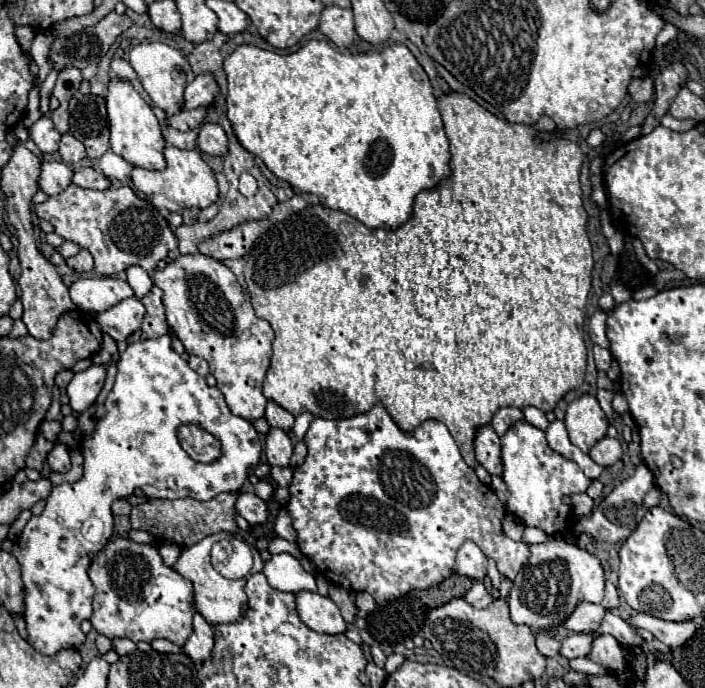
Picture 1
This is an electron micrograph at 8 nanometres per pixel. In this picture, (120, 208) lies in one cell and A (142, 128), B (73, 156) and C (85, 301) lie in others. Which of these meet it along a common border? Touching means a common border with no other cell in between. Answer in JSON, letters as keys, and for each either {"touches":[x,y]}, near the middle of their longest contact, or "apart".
{"A":"apart","B":"apart","C":{"touches":[103,275]}}

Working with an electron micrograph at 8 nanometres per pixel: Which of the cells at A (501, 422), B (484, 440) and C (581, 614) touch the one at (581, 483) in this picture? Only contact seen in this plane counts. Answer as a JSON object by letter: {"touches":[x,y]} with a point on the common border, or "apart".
{"A":{"touches":[511,426]},"B":{"touches":[501,457]},"C":"apart"}

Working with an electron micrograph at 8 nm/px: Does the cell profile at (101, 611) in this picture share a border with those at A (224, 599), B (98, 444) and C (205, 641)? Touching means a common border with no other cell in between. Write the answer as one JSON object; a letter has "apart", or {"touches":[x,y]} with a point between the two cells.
{"A":{"touches":[191,584]},"B":{"touches":[91,579]},"C":{"touches":[191,631]}}

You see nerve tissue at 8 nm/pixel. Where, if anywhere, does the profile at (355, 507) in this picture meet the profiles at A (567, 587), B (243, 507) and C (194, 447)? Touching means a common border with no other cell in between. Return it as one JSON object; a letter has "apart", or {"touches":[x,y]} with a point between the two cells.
{"A":{"touches":[526,562]},"B":"apart","C":"apart"}

